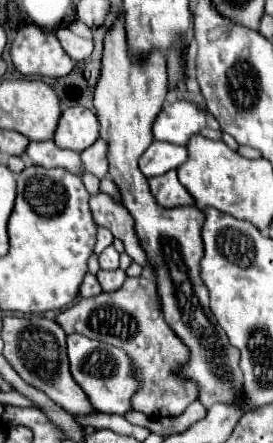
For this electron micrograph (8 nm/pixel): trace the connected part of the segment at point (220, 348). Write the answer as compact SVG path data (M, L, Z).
M120 17L114 27L106 33L104 39L104 57L102 57L102 75L98 79L96 91L94 91L94 107L96 115L100 121L100 137L108 143L108 175L116 183L120 191L120 201L128 209L128 213L134 219L134 231L138 235L138 241L142 243L142 249L146 251L146 257L150 259L150 265L156 273L156 291L160 299L160 307L164 313L166 323L170 329L182 339L182 343L190 351L188 363L180 365L176 369L178 377L190 379L198 383L198 401L208 409L214 403L226 403L226 405L236 405L242 395L242 371L240 371L240 357L238 349L234 349L222 327L218 327L214 313L210 311L208 303L208 291L206 285L200 279L200 259L204 255L202 249L202 237L200 229L204 223L202 211L192 205L192 207L178 207L178 209L164 209L160 207L148 187L148 179L140 173L138 169L138 159L146 151L146 147L154 141L152 137L152 123L158 117L162 103L168 93L168 75L166 75L166 59L160 51L152 51L142 63L130 63L128 53L126 53L126 35L124 35L124 19Z

